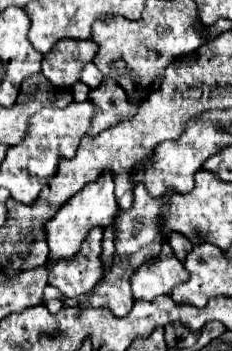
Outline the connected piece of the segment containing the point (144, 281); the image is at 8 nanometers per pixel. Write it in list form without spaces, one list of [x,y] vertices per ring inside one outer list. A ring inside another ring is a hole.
[[[169,243],[161,245],[159,255],[145,261],[133,275],[131,287],[133,297],[143,301],[153,301],[159,295],[171,293],[179,283],[187,281],[187,269],[183,263],[173,255]]]

